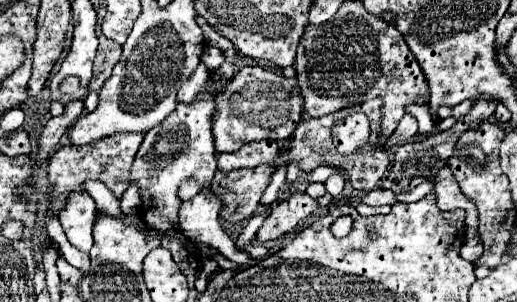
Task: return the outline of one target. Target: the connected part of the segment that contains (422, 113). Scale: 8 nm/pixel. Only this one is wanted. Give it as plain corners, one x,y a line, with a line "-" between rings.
412,104
410,108
408,108
408,112
412,114
412,116
416,116
416,120
418,120
418,134
422,134
422,136
428,136
428,134
432,134
432,130
434,130
434,120
432,120
432,116
430,116
430,112
428,112
428,104

